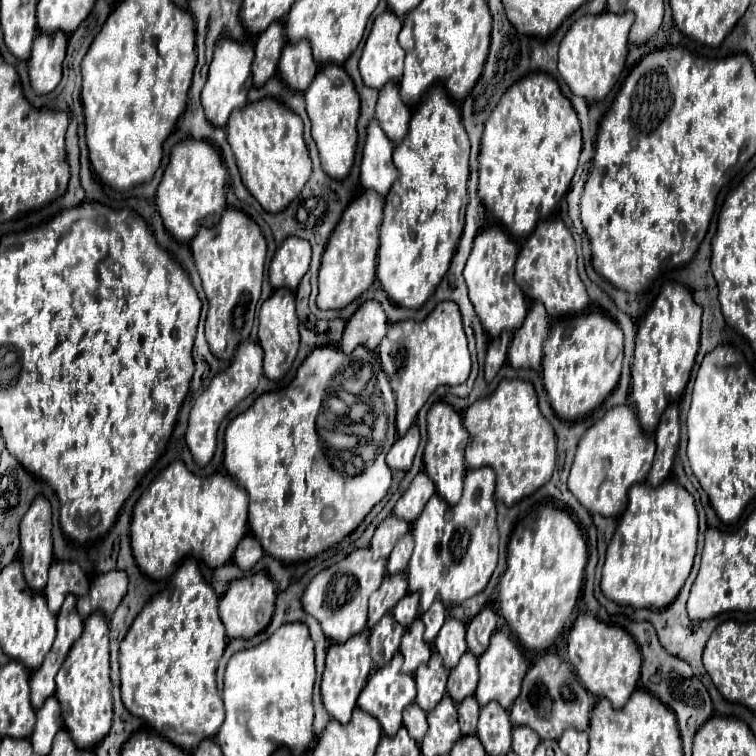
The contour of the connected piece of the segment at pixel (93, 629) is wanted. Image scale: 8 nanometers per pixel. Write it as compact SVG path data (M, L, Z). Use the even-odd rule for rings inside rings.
M93 612L83 626L81 638L71 646L59 674L55 698L61 702L65 728L81 750L95 748L109 732L113 720L111 680L109 680L109 622L105 614Z

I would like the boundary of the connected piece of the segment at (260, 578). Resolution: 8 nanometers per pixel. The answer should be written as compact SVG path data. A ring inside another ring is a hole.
M263 570L255 572L253 576L233 580L219 602L219 616L221 622L225 624L227 638L251 638L257 632L261 632L271 622L275 610L275 596L277 596L277 586Z

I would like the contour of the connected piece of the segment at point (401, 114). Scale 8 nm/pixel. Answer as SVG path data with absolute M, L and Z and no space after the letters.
M387 82L379 90L377 100L377 116L375 116L383 128L383 132L397 144L401 138L405 138L405 130L409 126L409 108L403 104L399 96L399 88L395 82Z

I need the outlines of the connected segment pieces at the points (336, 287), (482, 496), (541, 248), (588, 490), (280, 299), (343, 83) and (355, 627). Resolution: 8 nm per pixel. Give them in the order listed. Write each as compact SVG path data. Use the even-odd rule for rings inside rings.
M365 190L361 196L349 202L345 214L335 226L329 242L325 246L325 254L319 270L319 296L317 306L321 310L339 310L361 296L375 280L377 268L377 250L379 250L379 224L383 218L383 196Z
M483 466L477 470L469 470L465 474L465 488L459 504L455 506L435 506L435 496L425 504L425 510L421 512L419 520L413 524L413 534L415 534L415 550L407 566L407 580L409 580L409 592L419 592L421 594L421 608L427 610L435 596L439 596L447 606L455 606L471 598L473 594L481 592L495 566L497 566L497 524L495 524L495 498L493 498L493 488L495 488L495 472L491 466Z
M547 218L537 224L537 228L527 238L525 246L521 248L521 252L517 256L515 282L527 296L541 300L545 304L545 308L549 310L549 316L579 314L587 308L589 296L577 274L575 242L561 218L555 218L555 220Z
M615 406L579 440L569 474L569 492L591 514L619 518L629 502L629 486L645 482L653 456L655 440L643 434L635 410L631 406Z
M275 290L259 310L259 344L265 352L263 372L269 380L279 380L291 368L299 350L299 320L295 312L295 294L291 290Z
M327 64L313 78L309 90L305 92L307 114L311 120L311 134L319 148L321 166L325 166L327 174L333 178L345 178L353 166L355 144L357 144L357 118L359 118L359 96L355 92L351 76L343 70L343 66Z
M357 548L347 558L319 572L303 594L303 608L323 628L331 642L345 642L367 626L367 600L385 576L385 562L373 560L369 548Z

